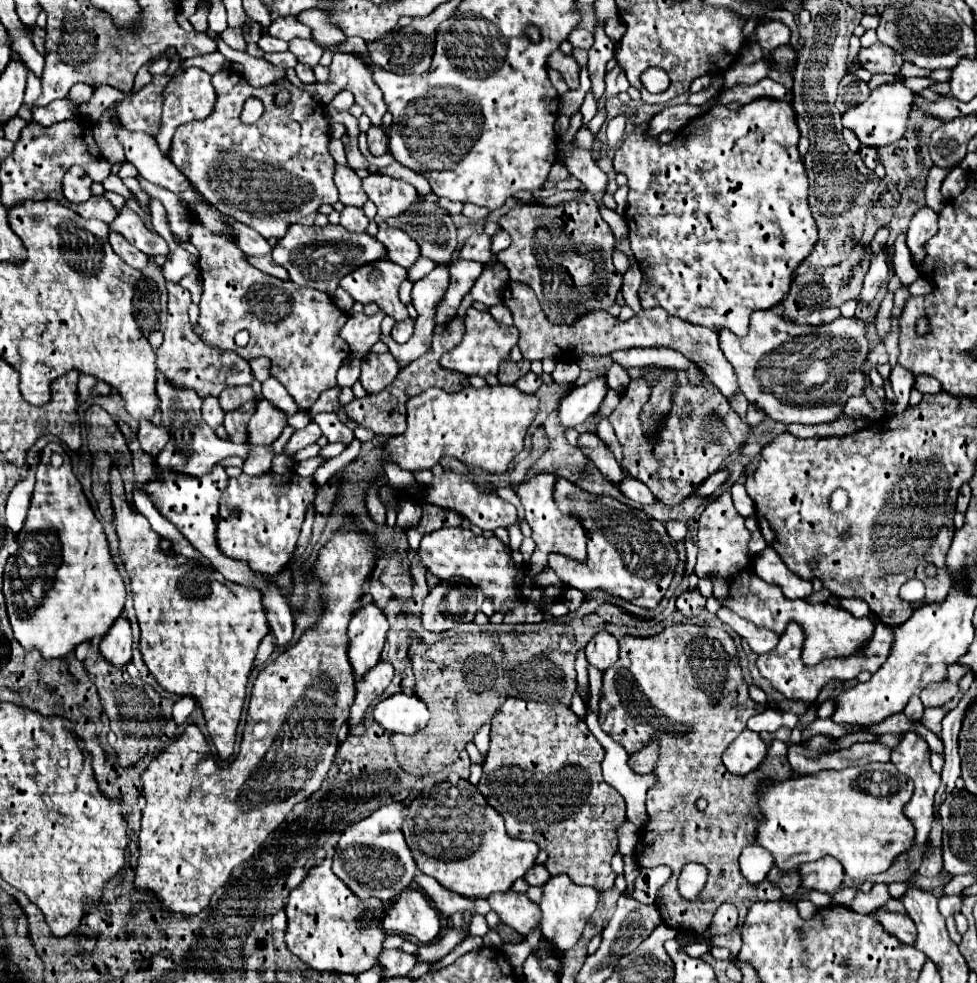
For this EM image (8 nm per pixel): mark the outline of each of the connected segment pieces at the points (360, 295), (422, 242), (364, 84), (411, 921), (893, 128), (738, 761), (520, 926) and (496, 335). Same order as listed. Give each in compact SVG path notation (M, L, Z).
M384 259L346 275L340 281L340 287L344 287L358 303L376 303L382 311L386 311L386 315L394 317L396 321L404 321L408 311L398 299L398 287L404 279L406 269L400 269L400 265Z
M428 193L416 201L416 211L404 211L392 225L406 231L418 245L422 257L452 257L456 251L456 225L438 207L438 197Z
M336 53L334 59L332 59L332 65L330 65L330 75L328 75L328 81L326 81L326 83L314 81L314 83L306 85L306 83L302 83L302 81L298 79L293 68L286 69L286 77L292 81L296 87L308 91L308 93L310 93L316 101L320 101L322 105L328 105L328 103L330 103L340 91L344 91L344 89L352 91L354 97L356 97L356 103L358 103L358 105L364 109L364 113L370 117L372 125L382 127L382 117L384 117L384 113L388 111L388 107L386 107L386 103L384 103L384 99L382 99L380 89L378 89L376 83L372 81L372 77L370 77L370 73L368 73L368 67L366 67L364 63L360 63L358 57L352 57L352 55L346 55L346 53Z
M404 891L380 919L388 935L412 937L418 943L432 943L440 929L440 913L420 891Z
M898 77L896 81L884 83L878 89L874 89L864 103L856 105L856 109L848 109L848 113L842 115L842 125L856 133L856 137L860 139L860 145L868 145L868 147L890 145L902 139L906 133L914 95L916 93L904 85L904 77Z
M744 729L726 749L724 765L732 775L748 775L764 761L766 751L768 745L760 739L760 735Z
M492 893L488 903L502 917L502 923L516 929L520 935L528 935L540 925L540 909L524 893Z
M470 307L464 317L464 337L462 341L448 353L440 357L440 365L444 369L452 369L464 375L488 375L488 373L498 373L498 365L502 359L508 357L510 349L518 343L518 331L514 327L508 327L504 323L498 323L490 313L476 311Z

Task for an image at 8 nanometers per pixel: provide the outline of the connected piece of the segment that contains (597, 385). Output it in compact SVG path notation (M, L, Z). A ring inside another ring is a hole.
M598 373L588 383L574 387L562 399L562 405L558 409L558 417L560 417L562 425L576 427L576 425L584 423L588 417L592 417L600 409L606 393L608 393L608 383L606 383L604 373Z

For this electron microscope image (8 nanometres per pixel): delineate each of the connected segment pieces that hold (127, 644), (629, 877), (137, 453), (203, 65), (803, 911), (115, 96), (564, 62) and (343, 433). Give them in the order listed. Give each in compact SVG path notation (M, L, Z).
M120 617L120 621L116 621L116 625L112 625L108 637L104 637L104 641L100 641L100 653L108 663L112 663L118 669L122 669L130 663L130 659L132 659L132 629L126 619Z
M628 855L628 857L624 857L624 877L626 877L626 881L628 881L628 889L626 889L626 893L630 893L632 891L632 885L634 885L634 879L636 879L636 875L638 875L638 869L636 869L636 865L632 865L632 855Z
M118 423L122 435L126 437L128 449L132 453L132 465L134 465L134 475L136 475L136 487L144 487L146 483L150 483L156 477L154 465L152 465L152 457L144 457L144 451L140 449L138 441L136 441L136 433L126 425L126 423Z
M210 53L210 55L202 55L202 57L192 57L192 59L182 59L180 61L180 69L190 69L190 67L200 67L202 71L214 75L218 71L224 71L230 67L228 59L222 53Z
M802 899L802 901L798 901L796 903L796 909L798 909L798 915L806 921L806 919L812 919L812 915L818 911L818 907L812 903L812 901L808 901L808 899Z
M112 86L97 87L90 100L79 106L79 111L90 120L98 121L106 109L113 106L115 102L123 100L125 96L120 90Z
M556 51L556 53L552 53L552 57L547 60L547 65L558 69L558 71L562 73L562 77L564 77L564 81L568 83L570 89L574 89L574 87L578 85L578 71L580 71L580 65L576 63L574 57L568 57L568 55Z
M336 412L318 413L311 416L311 421L319 425L322 434L327 438L328 442L341 442L344 445L350 445L354 441L354 433L346 425L342 425L338 421Z

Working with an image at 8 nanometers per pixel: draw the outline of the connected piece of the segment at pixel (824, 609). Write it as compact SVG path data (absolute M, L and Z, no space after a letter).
M724 491L718 499L706 505L698 519L698 563L696 563L696 575L698 577L712 577L714 593L720 601L720 605L732 609L740 617L752 621L758 627L772 629L774 633L782 635L786 625L790 621L796 621L802 625L802 629L808 633L808 641L804 643L802 661L806 665L816 665L822 659L830 657L850 657L858 653L874 635L874 623L868 617L856 619L848 611L840 607L832 607L828 603L810 605L804 599L790 601L782 595L782 591L776 585L770 585L756 577L750 571L750 557L748 557L748 539L750 531L744 527L744 517L736 513L732 505L730 491Z

